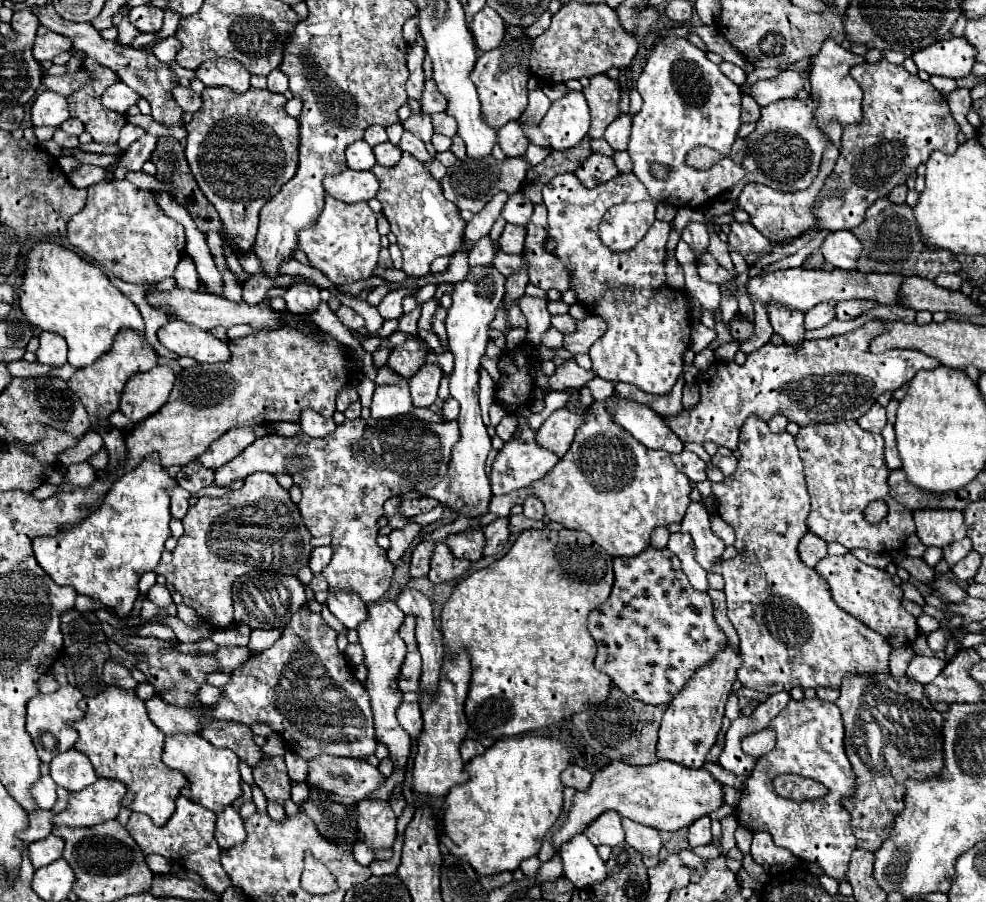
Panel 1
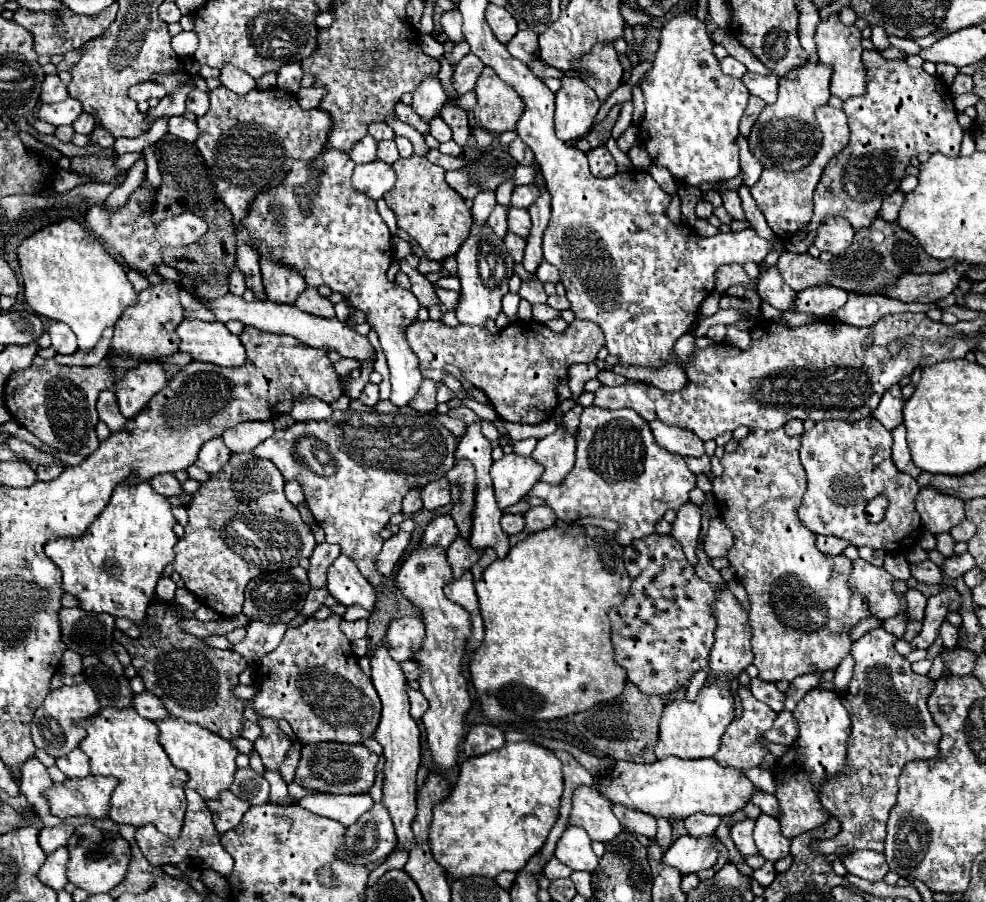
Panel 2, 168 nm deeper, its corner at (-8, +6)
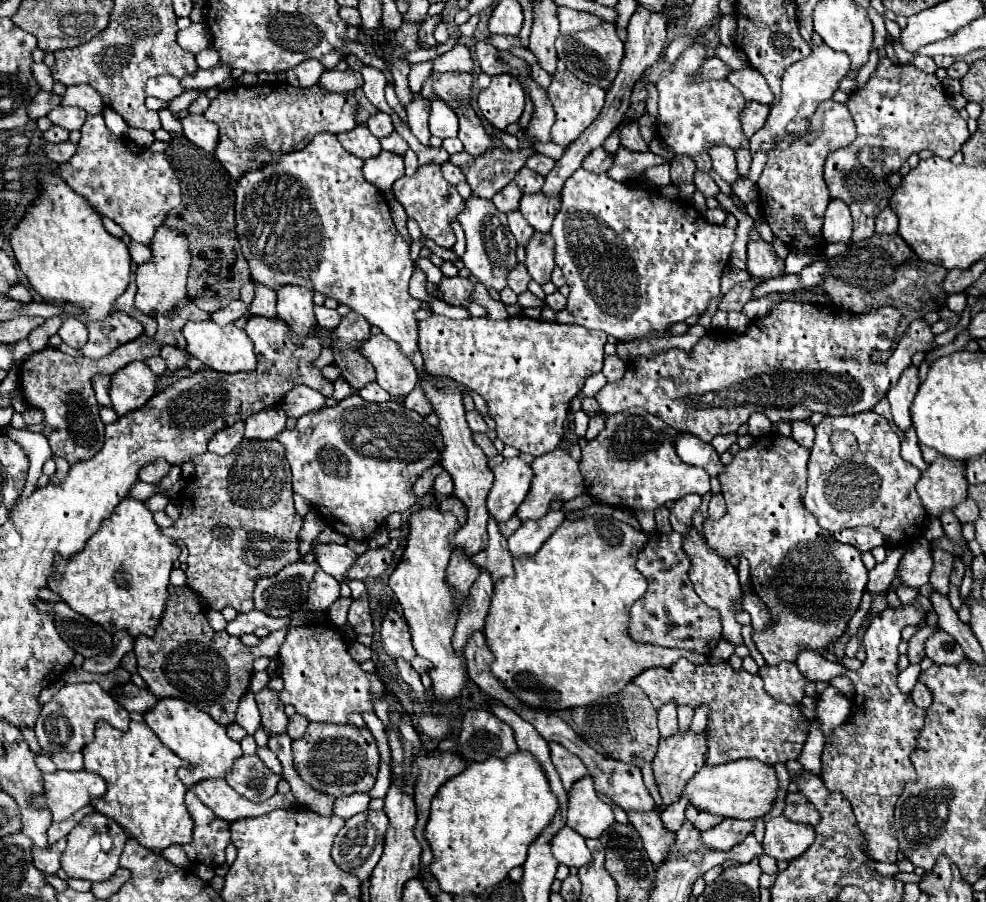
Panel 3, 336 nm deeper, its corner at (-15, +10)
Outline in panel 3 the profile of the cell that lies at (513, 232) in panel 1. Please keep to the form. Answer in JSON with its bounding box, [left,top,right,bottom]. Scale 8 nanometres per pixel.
[520,192,560,232]

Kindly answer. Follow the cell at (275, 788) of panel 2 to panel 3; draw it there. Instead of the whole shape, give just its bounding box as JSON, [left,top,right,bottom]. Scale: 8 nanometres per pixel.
[258,746,282,774]

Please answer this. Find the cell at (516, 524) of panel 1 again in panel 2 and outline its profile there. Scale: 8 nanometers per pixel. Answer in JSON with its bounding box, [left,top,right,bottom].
[501,514,525,534]

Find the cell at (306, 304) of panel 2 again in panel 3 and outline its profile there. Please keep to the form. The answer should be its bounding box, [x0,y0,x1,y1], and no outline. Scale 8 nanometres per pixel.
[314,306,340,330]

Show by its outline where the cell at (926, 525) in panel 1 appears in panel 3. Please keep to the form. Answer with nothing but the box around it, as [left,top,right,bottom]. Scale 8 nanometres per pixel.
[916,444,968,516]

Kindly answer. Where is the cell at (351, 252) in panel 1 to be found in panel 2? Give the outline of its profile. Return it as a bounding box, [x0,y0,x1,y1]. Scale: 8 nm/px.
[243,150,421,406]

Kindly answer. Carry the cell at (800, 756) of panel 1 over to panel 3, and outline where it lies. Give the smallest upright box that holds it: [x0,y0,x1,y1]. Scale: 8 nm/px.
[816,686,850,736]

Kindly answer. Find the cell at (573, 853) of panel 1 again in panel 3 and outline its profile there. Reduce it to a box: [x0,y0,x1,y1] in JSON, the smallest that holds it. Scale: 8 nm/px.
[552,828,592,868]

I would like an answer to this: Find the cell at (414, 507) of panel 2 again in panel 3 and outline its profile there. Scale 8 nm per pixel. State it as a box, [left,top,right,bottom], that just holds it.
[414,464,444,498]

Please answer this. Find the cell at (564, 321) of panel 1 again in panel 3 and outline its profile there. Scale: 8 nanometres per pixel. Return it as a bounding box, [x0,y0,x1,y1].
[518,292,546,308]

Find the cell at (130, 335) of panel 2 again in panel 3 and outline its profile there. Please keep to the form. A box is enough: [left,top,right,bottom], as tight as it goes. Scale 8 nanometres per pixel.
[136,226,190,316]

